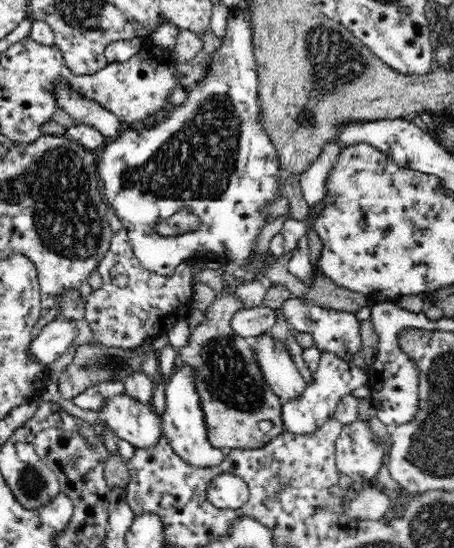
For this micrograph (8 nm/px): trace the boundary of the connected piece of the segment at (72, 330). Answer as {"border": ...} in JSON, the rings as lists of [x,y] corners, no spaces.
{"border":[[[58,318],[42,328],[40,335],[32,339],[29,354],[42,366],[47,366],[58,360],[72,344],[77,336],[77,326],[74,321],[66,322]]]}

